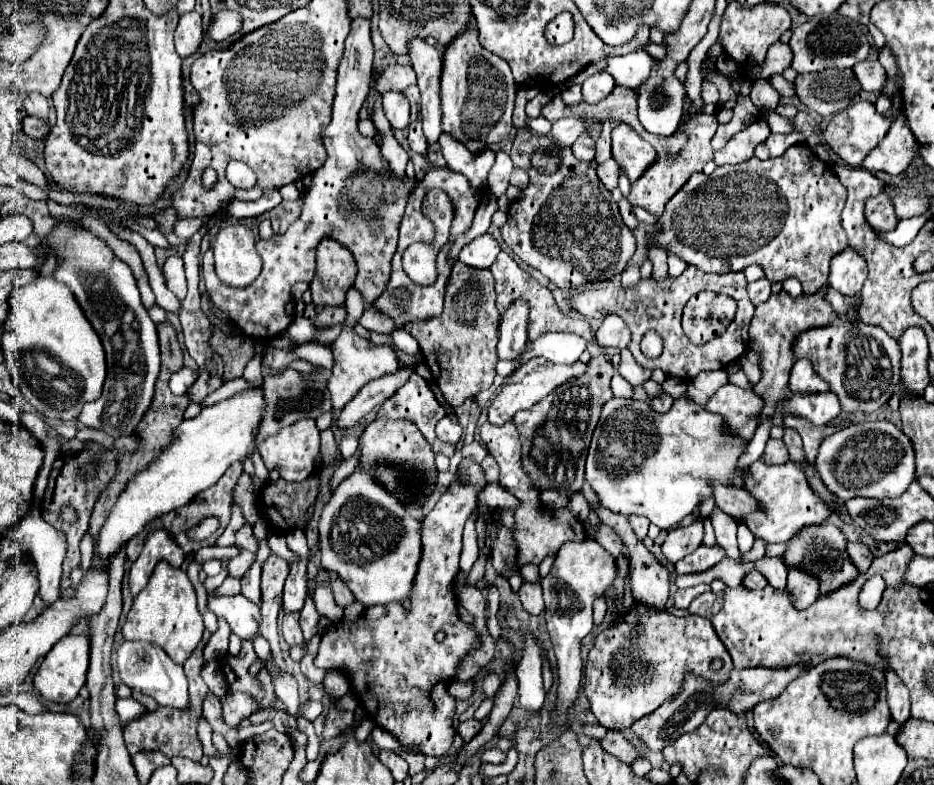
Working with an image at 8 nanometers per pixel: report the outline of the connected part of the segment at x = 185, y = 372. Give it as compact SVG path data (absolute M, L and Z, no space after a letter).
M182 368L178 370L172 378L170 378L170 390L174 394L186 394L188 388L198 380L200 372L198 370L190 370L190 368Z

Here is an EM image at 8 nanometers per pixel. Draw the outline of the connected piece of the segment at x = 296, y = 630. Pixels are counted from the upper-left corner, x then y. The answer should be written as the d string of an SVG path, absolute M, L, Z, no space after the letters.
M292 612L292 614L284 616L284 620L282 620L282 636L288 642L288 646L302 644L302 630L300 630L300 624L298 624L298 612Z

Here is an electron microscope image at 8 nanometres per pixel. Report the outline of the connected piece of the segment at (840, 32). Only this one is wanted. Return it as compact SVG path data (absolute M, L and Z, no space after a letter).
M810 18L808 22L800 24L790 38L790 48L794 52L792 68L798 74L804 72L822 72L826 68L852 68L854 64L862 62L870 54L868 36L862 32L858 22L852 20L824 20L824 18Z

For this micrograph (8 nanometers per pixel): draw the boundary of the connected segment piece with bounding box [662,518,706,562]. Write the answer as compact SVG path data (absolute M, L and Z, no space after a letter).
M698 518L690 526L678 528L676 532L668 534L666 542L662 544L662 552L668 562L678 562L680 558L692 554L702 544L704 522L706 522L706 518Z

